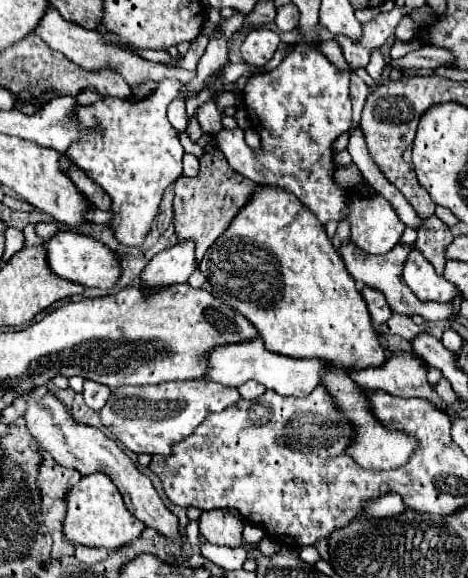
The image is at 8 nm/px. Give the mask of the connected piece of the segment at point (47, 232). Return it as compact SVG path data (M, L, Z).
M37 223L37 225L35 225L35 229L37 229L37 235L39 235L43 241L51 239L51 237L59 231L55 223Z

